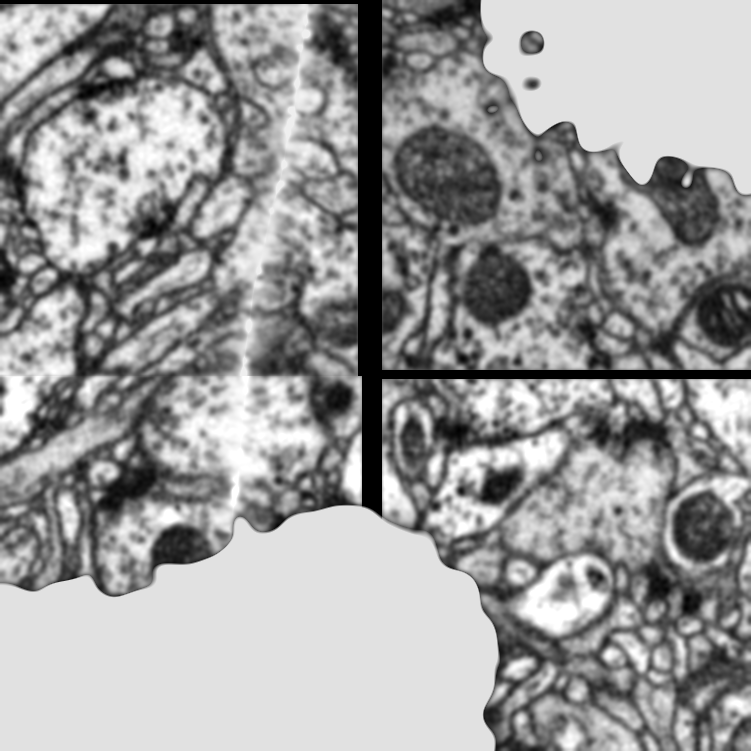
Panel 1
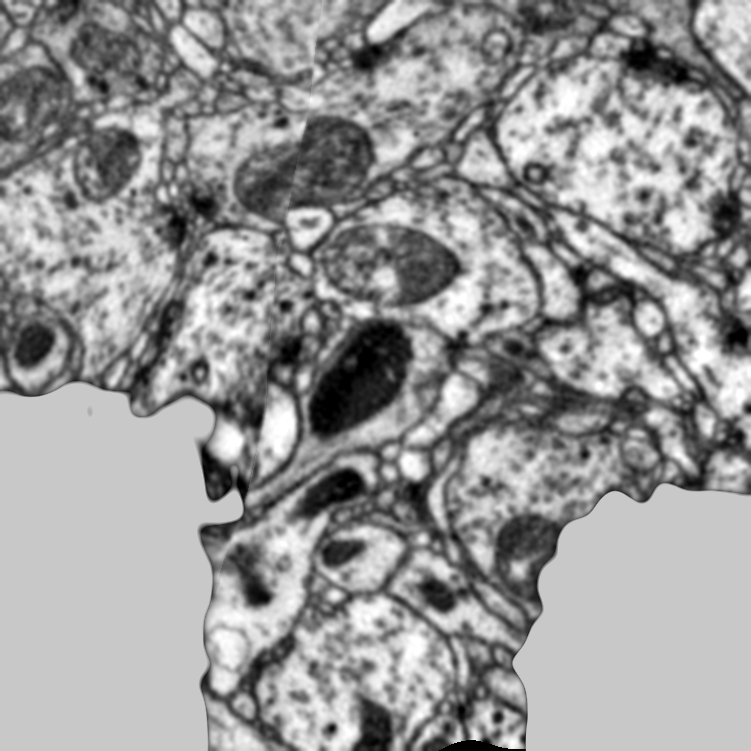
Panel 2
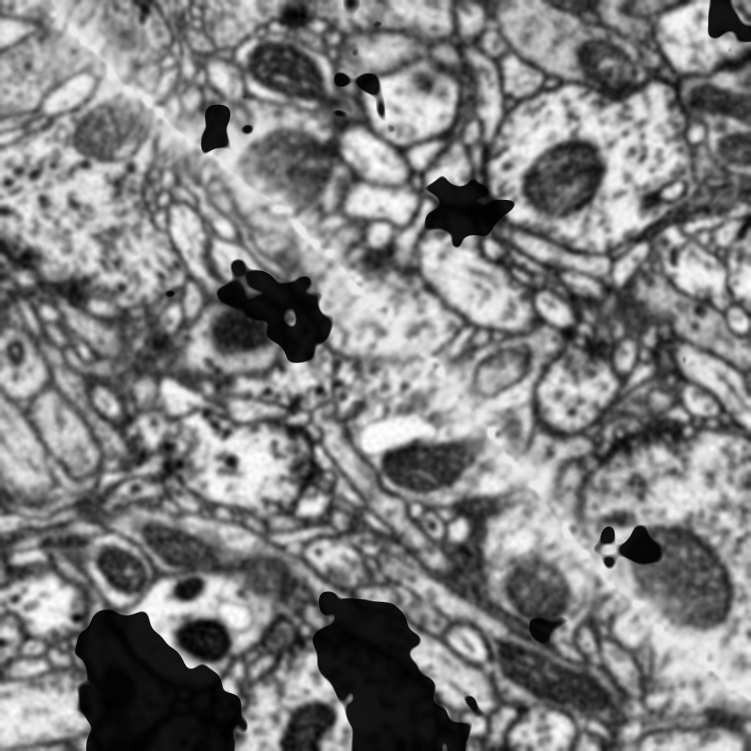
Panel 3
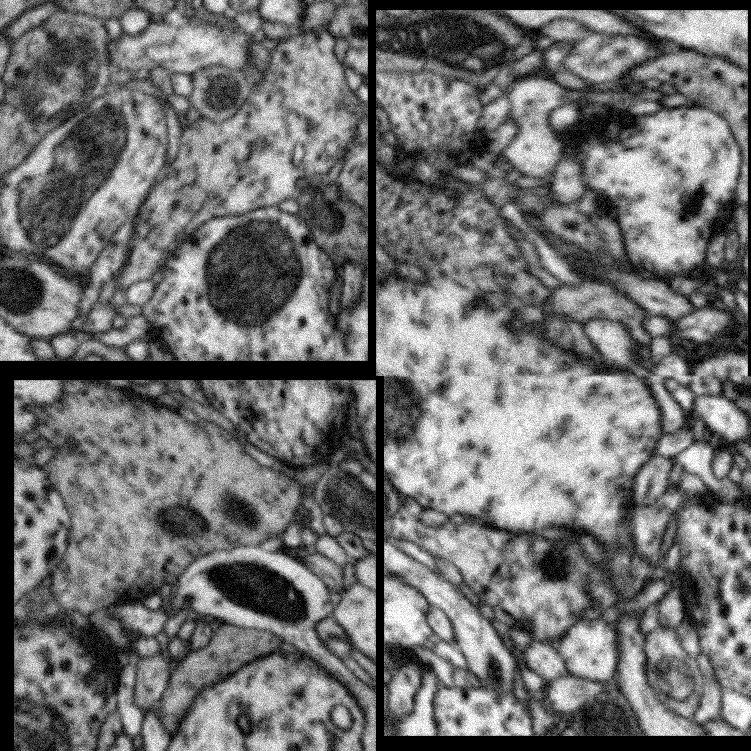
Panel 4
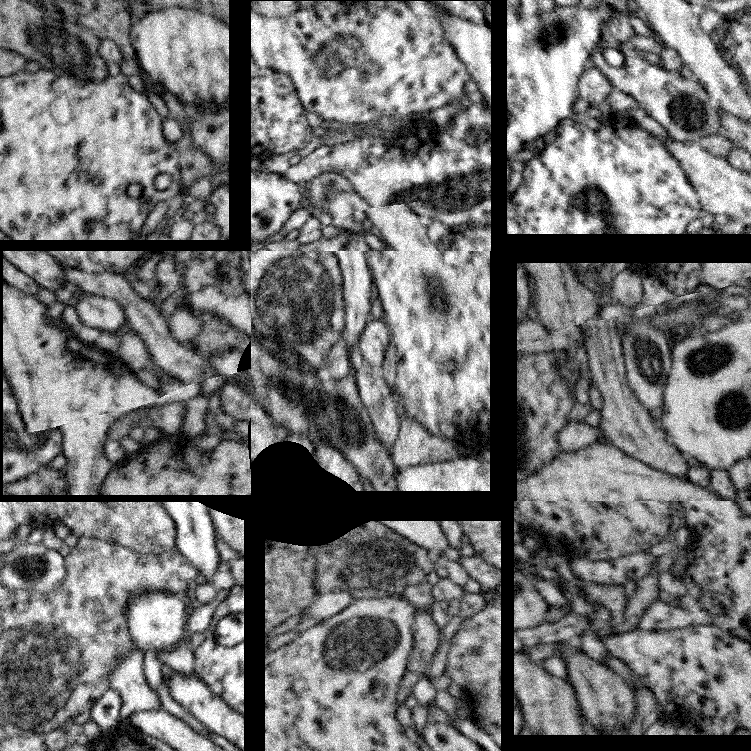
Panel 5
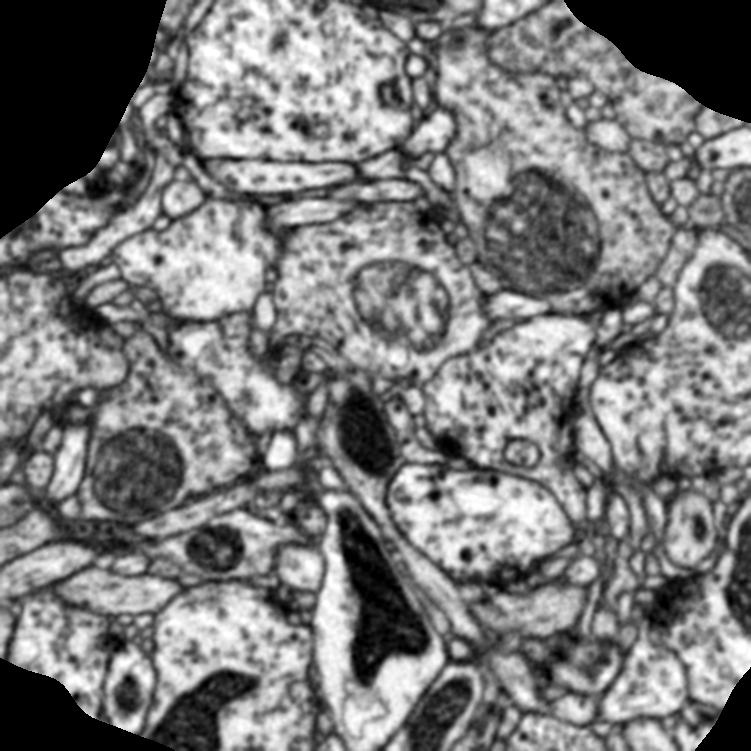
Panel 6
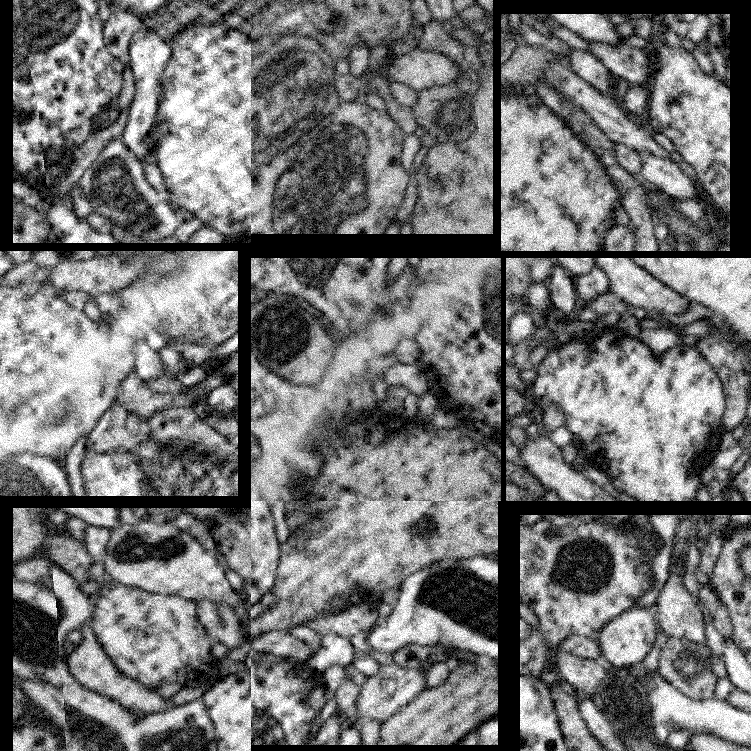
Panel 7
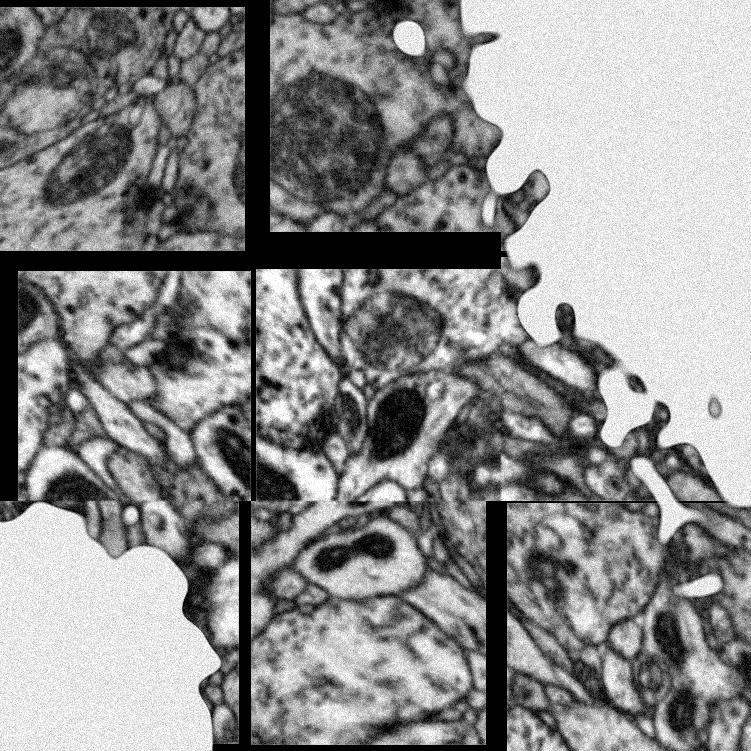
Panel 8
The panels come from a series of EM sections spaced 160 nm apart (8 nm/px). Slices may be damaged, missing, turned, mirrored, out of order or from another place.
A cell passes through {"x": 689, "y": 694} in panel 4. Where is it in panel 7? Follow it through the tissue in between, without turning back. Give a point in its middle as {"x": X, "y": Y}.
{"x": 687, "y": 665}

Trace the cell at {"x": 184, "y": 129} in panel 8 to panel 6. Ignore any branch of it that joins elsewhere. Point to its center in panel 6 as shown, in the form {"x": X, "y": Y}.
{"x": 679, "y": 245}

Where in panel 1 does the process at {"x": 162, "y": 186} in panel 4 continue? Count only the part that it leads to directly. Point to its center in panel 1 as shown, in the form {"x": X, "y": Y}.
{"x": 529, "y": 191}

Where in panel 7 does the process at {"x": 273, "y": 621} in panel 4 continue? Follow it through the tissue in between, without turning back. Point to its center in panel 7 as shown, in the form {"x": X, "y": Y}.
{"x": 477, "y": 606}

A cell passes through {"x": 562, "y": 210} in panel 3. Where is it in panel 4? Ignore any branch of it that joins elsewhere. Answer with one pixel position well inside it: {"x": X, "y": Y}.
{"x": 674, "y": 173}

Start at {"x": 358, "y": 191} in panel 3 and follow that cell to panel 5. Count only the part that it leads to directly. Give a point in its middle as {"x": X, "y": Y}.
{"x": 157, "y": 724}

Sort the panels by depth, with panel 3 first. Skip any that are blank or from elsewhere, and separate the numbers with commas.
3, 5, 6, 2, 8, 1, 7, 4

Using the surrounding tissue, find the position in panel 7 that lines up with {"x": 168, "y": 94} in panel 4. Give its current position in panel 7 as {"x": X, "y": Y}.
{"x": 398, "y": 115}

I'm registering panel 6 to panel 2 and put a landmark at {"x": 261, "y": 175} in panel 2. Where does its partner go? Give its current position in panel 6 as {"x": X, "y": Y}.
{"x": 577, "y": 243}

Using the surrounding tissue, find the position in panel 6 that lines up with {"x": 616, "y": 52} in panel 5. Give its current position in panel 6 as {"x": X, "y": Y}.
{"x": 316, "y": 544}

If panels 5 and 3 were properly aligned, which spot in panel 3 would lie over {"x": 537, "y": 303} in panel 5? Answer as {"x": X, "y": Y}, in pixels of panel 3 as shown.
{"x": 50, "y": 544}

